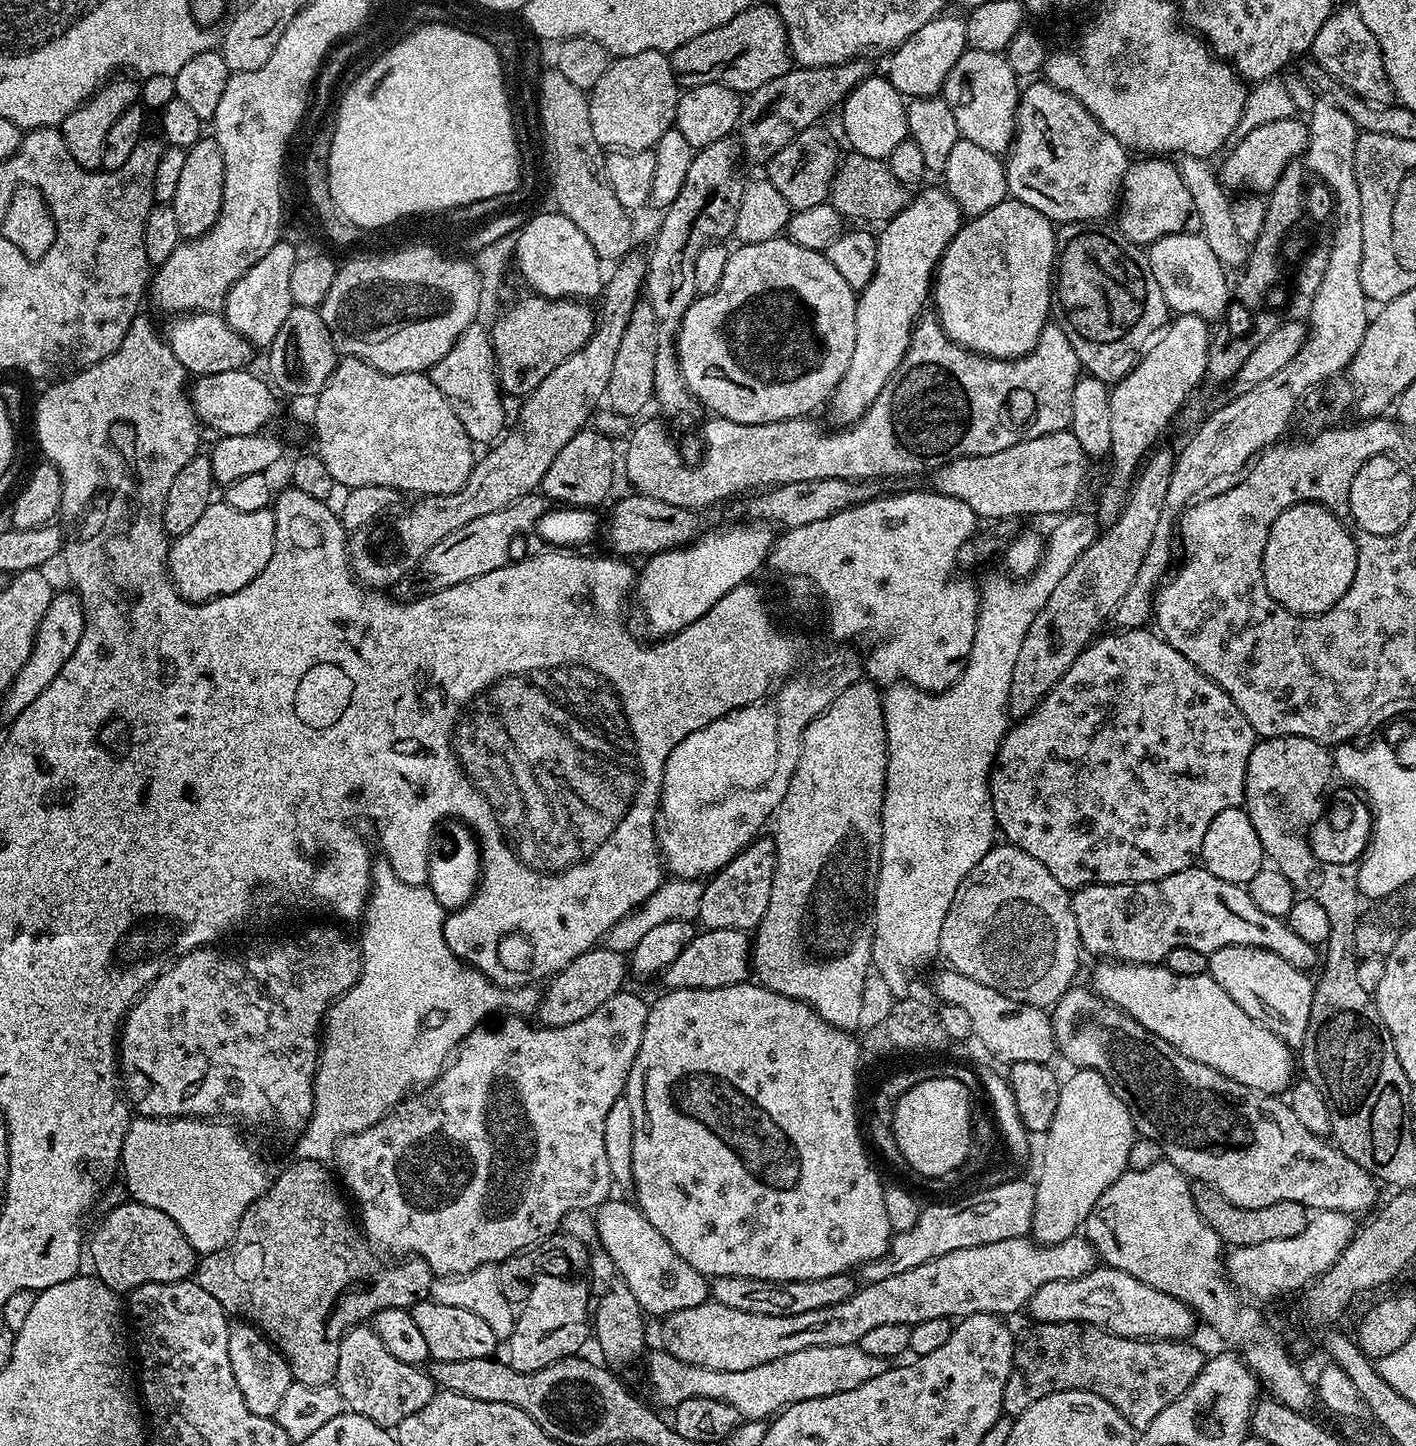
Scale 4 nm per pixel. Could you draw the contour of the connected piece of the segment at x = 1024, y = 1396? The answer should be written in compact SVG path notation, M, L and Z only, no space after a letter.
M1076 1320L1062 1322L1061 1324L1033 1323L1024 1333L1019 1333L1014 1362L1010 1370L1010 1378L1006 1378L1006 1390L1002 1394L1004 1412L1015 1418L1022 1414L1038 1398L1046 1398L1055 1392L1093 1392L1114 1406L1132 1424L1133 1429L1143 1430L1148 1423L1170 1402L1174 1402L1198 1378L1206 1356L1200 1353L1194 1345L1188 1344L1187 1339L1182 1340L1131 1340L1125 1336L1113 1336L1105 1328L1093 1328L1079 1324Z

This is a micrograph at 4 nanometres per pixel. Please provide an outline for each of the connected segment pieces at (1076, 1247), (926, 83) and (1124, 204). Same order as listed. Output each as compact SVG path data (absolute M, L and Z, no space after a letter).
M1077 1234L1057 1244L1038 1244L1031 1238L1007 1240L1006 1242L990 1242L986 1246L970 1246L966 1250L954 1250L950 1254L942 1254L930 1262L922 1262L922 1266L914 1266L902 1274L894 1274L890 1278L882 1278L877 1284L865 1283L857 1287L852 1296L837 1305L824 1306L818 1310L808 1310L804 1314L793 1316L774 1316L769 1314L750 1314L741 1310L732 1310L713 1300L707 1300L687 1310L674 1311L662 1321L660 1340L663 1351L669 1352L683 1364L702 1366L706 1370L733 1372L734 1370L750 1370L754 1366L762 1366L774 1358L782 1358L786 1354L794 1354L794 1350L806 1350L810 1346L846 1346L859 1344L862 1334L877 1326L898 1322L909 1326L918 1322L926 1322L926 1318L963 1318L975 1312L989 1312L1001 1318L1007 1312L1016 1312L1027 1305L1033 1296L1046 1282L1055 1280L1073 1280L1085 1276L1097 1267L1098 1257L1090 1241Z
M941 14L926 22L922 30L910 34L910 38L906 38L906 42L898 45L889 55L892 57L888 60L886 75L894 90L898 90L901 96L915 98L937 95L943 89L950 70L954 68L954 62L958 62L958 58L962 58L968 48L965 17L948 15Z
M1150 156L1129 163L1123 178L1121 199L1118 204L1116 222L1119 231L1135 244L1147 246L1158 238L1189 231L1196 221L1193 198L1182 182L1175 163L1169 159Z

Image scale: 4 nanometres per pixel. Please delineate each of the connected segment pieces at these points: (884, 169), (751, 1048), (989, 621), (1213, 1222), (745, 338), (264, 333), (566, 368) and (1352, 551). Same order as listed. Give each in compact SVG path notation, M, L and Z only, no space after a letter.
M854 151L847 153L848 157L841 159L836 165L836 173L832 179L832 191L830 193L830 202L838 214L852 222L864 222L860 220L880 220L887 222L893 220L903 208L906 207L910 199L909 185L898 182L894 174L890 174L887 163L883 160L866 158L866 154L858 154Z
M755 982L731 984L721 988L673 988L665 993L665 996L658 997L654 1002L651 1001L642 1042L638 1046L638 1054L628 1071L629 1085L644 1084L644 1097L632 1094L627 1099L630 1102L630 1118L634 1122L634 1134L632 1135L632 1188L634 1193L636 1192L634 1200L642 1215L650 1222L650 1226L654 1226L654 1230L658 1230L658 1234L662 1234L662 1238L666 1238L666 1242L670 1242L670 1246L674 1246L676 1253L686 1258L686 1262L690 1262L694 1270L698 1270L709 1278L738 1275L742 1278L770 1281L822 1279L831 1275L851 1273L859 1269L860 1265L868 1264L871 1260L876 1260L882 1254L886 1254L888 1243L891 1242L894 1233L890 1226L890 1218L886 1218L885 1185L880 1184L880 1176L876 1173L871 1158L868 1157L869 1149L866 1147L865 1137L860 1137L860 1128L856 1125L856 1067L860 1064L860 1052L862 1056L862 1048L857 1037L855 1040L851 1031L836 1028L830 1022L826 1022L808 1004L791 1000L789 996L772 992L769 988L764 988Z
M1073 510L1067 513L1066 518L1060 518L1055 521L1056 524L1052 528L1052 533L1049 534L1048 540L1046 536L1046 543L1042 548L1042 559L1040 565L1029 573L1028 576L1023 578L1013 578L1011 575L1005 574L1003 571L996 572L993 576L988 576L984 581L979 581L978 584L978 595L980 597L980 608L976 612L976 628L973 630L972 638L972 649L968 654L968 659L964 661L961 669L960 676L957 677L955 681L948 688L944 689L943 692L925 692L923 688L915 685L909 684L907 682L892 682L887 685L886 691L883 693L882 699L884 701L884 729L886 730L886 738L888 740L888 769L886 769L886 778L884 779L884 801L882 802L882 810L880 811L880 821L882 822L882 842L880 843L880 868L876 871L876 886L874 889L874 903L871 905L870 912L874 917L874 935L872 938L872 963L871 967L874 969L878 975L884 979L884 984L893 992L893 997L904 998L909 995L908 987L912 984L912 967L915 964L922 964L926 960L930 959L933 955L934 957L940 951L940 935L942 934L942 922L946 922L946 910L950 910L950 902L954 902L954 894L958 890L960 883L966 878L966 874L970 874L970 870L974 870L974 866L978 866L978 862L982 862L982 858L986 858L986 854L991 850L998 840L998 829L996 826L996 815L992 809L992 795L988 789L988 778L990 773L994 768L994 761L997 752L1000 750L1000 741L1004 739L1004 733L1008 731L1010 727L1009 719L1006 717L1006 707L1008 705L1008 690L1010 688L1010 674L1014 674L1014 661L1018 658L1018 650L1022 647L1022 638L1026 638L1026 630L1030 630L1030 622L1034 622L1034 618L1038 614L1038 610L1042 610L1042 606L1046 606L1046 598L1050 598L1050 590L1054 590L1054 586L1058 586L1058 582L1062 582L1062 574L1066 574L1066 570L1070 570L1070 566L1074 566L1074 562L1082 554L1082 550L1086 550L1091 546L1099 535L1100 528L1098 521L1091 511L1080 512L1081 510Z
M1199 1182L1192 1184L1192 1197L1194 1206L1198 1206L1198 1214L1218 1234L1218 1238L1232 1248L1245 1248L1246 1246L1258 1246L1262 1242L1278 1242L1278 1238L1298 1238L1302 1230L1306 1230L1310 1219L1309 1209L1303 1208L1298 1202L1274 1202L1266 1210L1266 1214L1253 1214L1247 1208L1234 1206L1218 1190L1214 1190L1208 1184Z
M787 235L733 247L726 270L722 270L722 282L712 292L697 295L680 319L676 357L682 378L712 416L724 416L730 422L779 424L807 417L831 397L850 364L856 337L856 298L857 293L824 252L806 250Z
M279 239L234 286L230 286L228 297L224 299L222 315L225 322L242 338L246 338L253 349L267 349L278 333L285 331L288 315L294 306L290 298L290 270L294 270L298 259L297 245Z
M636 250L629 251L628 255L619 257L616 269L612 277L605 279L602 284L602 291L598 297L598 311L596 312L596 329L592 337L566 362L554 366L542 382L533 392L523 397L520 408L520 421L512 433L509 431L503 438L497 439L487 449L484 457L482 455L475 461L471 474L465 480L457 493L446 494L445 496L421 495L416 500L417 504L409 506L405 512L397 511L393 520L385 519L383 522L368 524L365 528L355 529L348 536L348 566L352 569L352 575L359 583L366 588L373 590L388 590L408 575L413 568L419 564L420 559L434 546L434 542L442 542L446 534L454 534L466 522L474 522L474 518L482 518L482 514L494 514L494 510L502 510L510 506L518 498L533 495L543 485L546 470L550 470L550 462L558 458L558 450L570 442L585 427L584 424L592 416L592 407L605 399L610 382L610 370L614 368L614 357L618 354L618 345L622 342L622 334L626 334L626 326L630 322L630 314L641 303L644 291L644 274L646 271L645 261Z
M1298 503L1282 511L1268 528L1262 562L1264 589L1288 612L1320 615L1349 589L1359 547L1336 515L1320 504Z

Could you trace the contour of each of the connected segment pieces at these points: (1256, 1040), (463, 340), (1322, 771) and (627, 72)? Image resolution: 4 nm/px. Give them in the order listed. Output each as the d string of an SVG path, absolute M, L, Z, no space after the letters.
M1097 964L1090 981L1092 991L1121 1008L1150 1034L1173 1044L1186 1058L1194 1058L1255 1092L1280 1094L1293 1083L1293 1049L1252 1020L1212 976L1175 976L1160 964Z
M473 322L466 326L458 342L450 346L450 354L446 354L446 358L442 358L442 362L438 362L430 370L430 377L434 386L441 391L446 402L453 408L473 445L491 445L505 431L504 404L500 401L502 389L496 378L492 339L485 325L483 328L480 322Z
M1286 735L1265 737L1257 741L1254 750L1250 752L1250 758L1247 759L1242 804L1264 849L1270 846L1270 836L1295 836L1297 832L1318 822L1317 813L1324 804L1318 788L1322 786L1329 789L1335 772L1333 753L1316 740Z
M642 50L642 54L613 59L606 74L602 74L590 89L588 97L594 138L601 148L625 154L655 149L658 138L662 138L662 134L676 123L681 91L681 85L672 72L672 61L665 53Z

